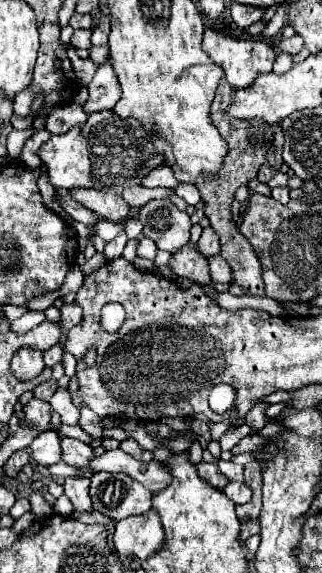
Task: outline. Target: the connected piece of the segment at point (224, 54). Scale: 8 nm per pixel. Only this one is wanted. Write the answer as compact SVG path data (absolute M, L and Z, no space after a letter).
M206 28L204 30L204 40L202 40L204 52L210 56L210 60L214 64L218 64L224 74L226 80L234 86L234 88L246 88L246 84L252 84L254 76L260 72L272 72L272 64L278 58L278 52L274 46L270 46L264 38L234 38L222 30L216 28Z

